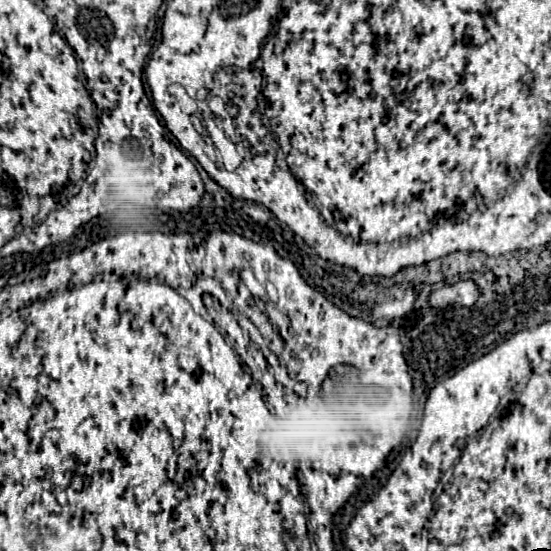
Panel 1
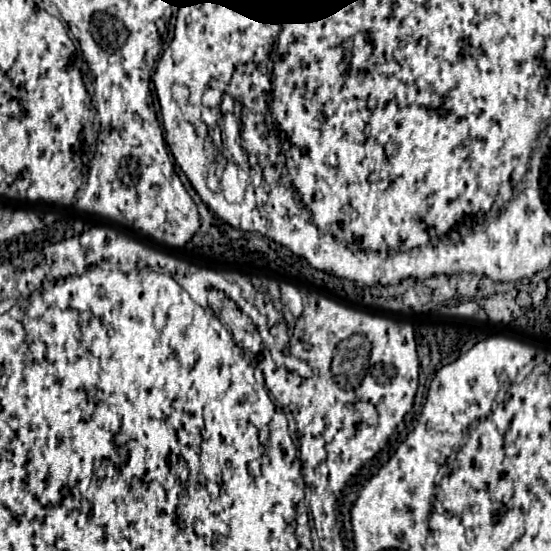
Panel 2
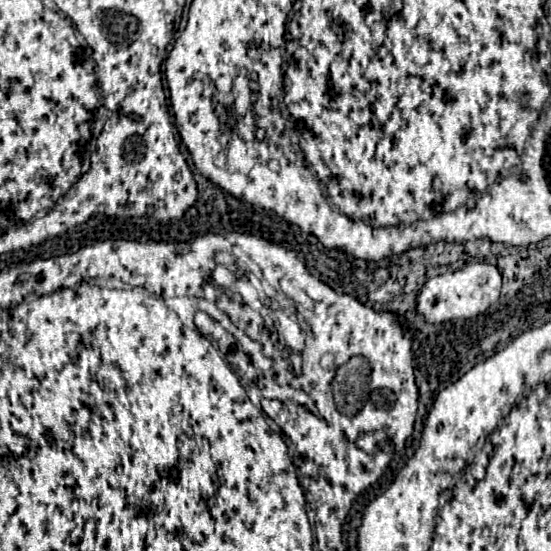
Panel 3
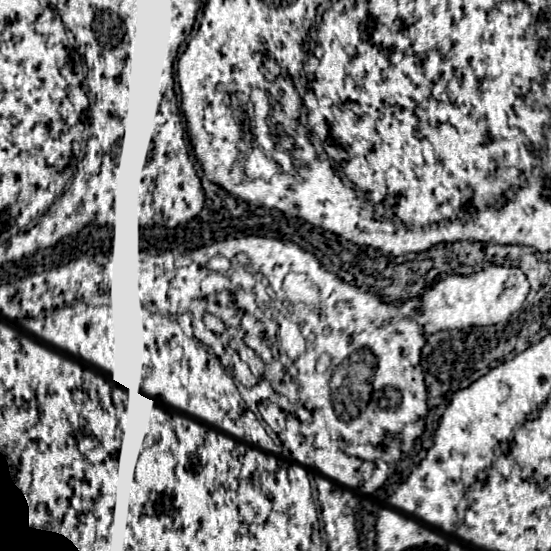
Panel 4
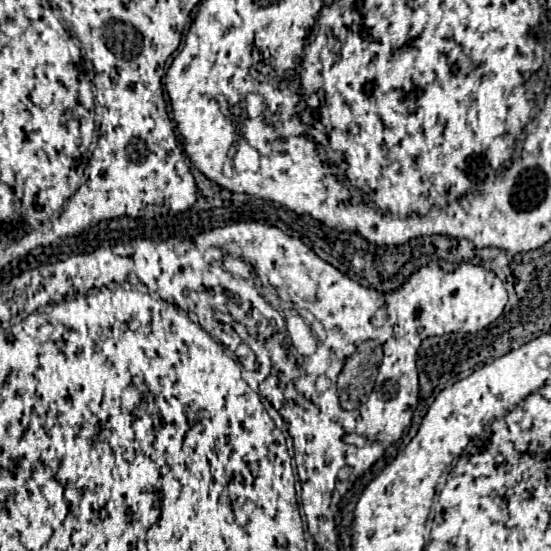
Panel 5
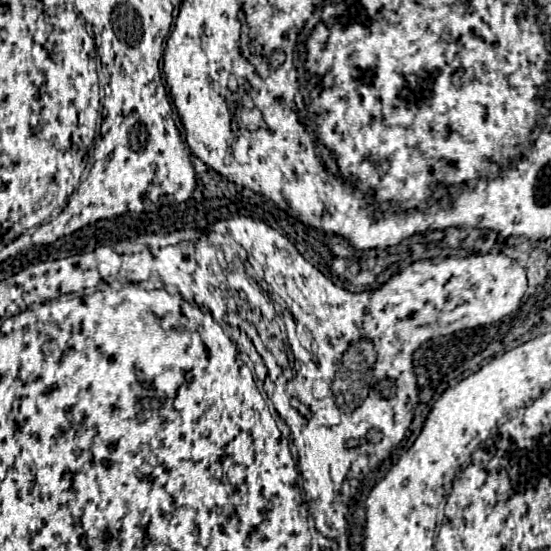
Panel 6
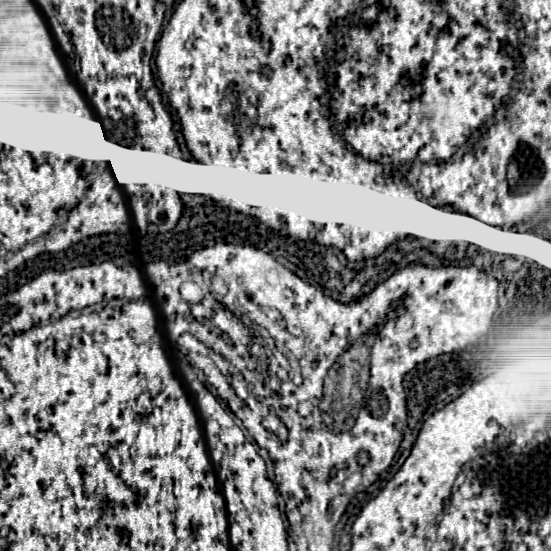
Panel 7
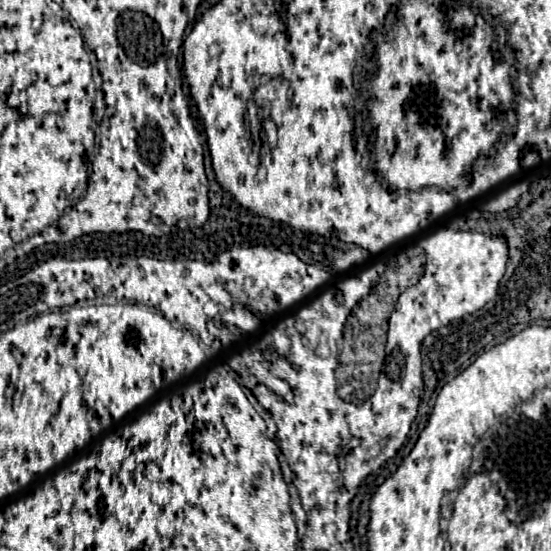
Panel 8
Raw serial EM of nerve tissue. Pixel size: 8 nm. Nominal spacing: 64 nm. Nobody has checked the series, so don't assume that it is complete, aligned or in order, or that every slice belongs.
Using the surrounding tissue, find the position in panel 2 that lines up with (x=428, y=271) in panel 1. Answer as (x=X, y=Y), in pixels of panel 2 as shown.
(x=427, y=295)

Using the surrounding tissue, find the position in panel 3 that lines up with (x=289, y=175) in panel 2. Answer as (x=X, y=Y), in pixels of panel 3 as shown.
(x=296, y=155)

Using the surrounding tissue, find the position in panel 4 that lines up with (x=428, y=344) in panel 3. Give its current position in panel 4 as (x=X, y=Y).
(x=438, y=345)

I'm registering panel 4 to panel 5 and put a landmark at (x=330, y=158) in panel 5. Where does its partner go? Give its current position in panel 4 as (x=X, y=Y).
(x=355, y=171)

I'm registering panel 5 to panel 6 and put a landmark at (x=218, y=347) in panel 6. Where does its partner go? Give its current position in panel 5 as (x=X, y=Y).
(x=196, y=347)

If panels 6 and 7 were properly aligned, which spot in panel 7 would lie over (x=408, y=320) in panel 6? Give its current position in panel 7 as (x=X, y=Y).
(x=394, y=340)

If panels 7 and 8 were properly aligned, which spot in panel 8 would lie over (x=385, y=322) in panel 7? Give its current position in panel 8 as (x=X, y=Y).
(x=394, y=284)

